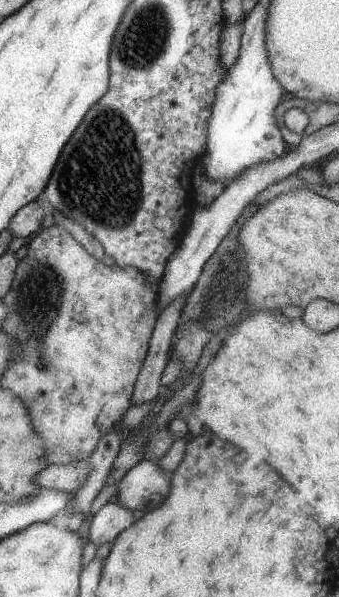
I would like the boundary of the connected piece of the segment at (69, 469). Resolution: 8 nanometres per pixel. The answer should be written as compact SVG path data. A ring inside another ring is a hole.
M86 460L73 461L67 464L52 464L46 466L35 478L41 488L55 489L66 492L72 498L84 485L90 473L90 462Z

